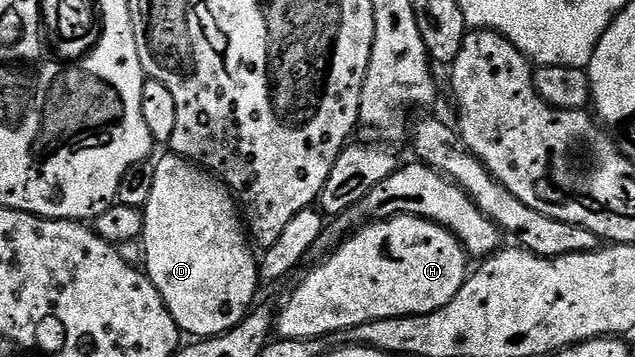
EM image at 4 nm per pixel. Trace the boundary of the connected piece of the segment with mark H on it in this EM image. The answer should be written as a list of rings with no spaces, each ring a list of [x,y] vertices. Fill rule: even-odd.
[[[403,214],[397,218],[382,218],[379,220],[369,221],[367,224],[361,225],[351,236],[344,239],[331,254],[323,259],[321,266],[316,266],[300,283],[296,286],[296,291],[289,296],[284,302],[284,307],[278,310],[274,318],[274,330],[281,338],[293,338],[294,340],[306,340],[307,338],[328,338],[336,334],[343,335],[345,330],[354,328],[358,324],[366,324],[374,320],[382,320],[383,318],[405,318],[406,316],[414,316],[415,314],[433,314],[438,308],[442,308],[446,304],[450,304],[450,300],[454,300],[454,296],[462,288],[465,278],[470,273],[470,255],[464,251],[463,244],[452,235],[444,226],[439,226],[437,222],[431,222],[425,218],[415,218],[409,214]]]

